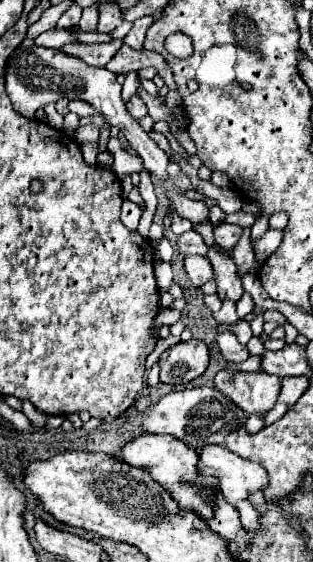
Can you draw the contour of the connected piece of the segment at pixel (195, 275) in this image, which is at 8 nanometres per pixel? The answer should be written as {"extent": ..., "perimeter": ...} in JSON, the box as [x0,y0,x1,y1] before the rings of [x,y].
{"extent":[185,255,213,287],"perimeter":[[[187,255],[185,257],[185,271],[187,271],[187,277],[191,279],[191,283],[195,287],[201,287],[209,279],[213,279],[213,269],[211,269],[211,263],[207,257]]]}

